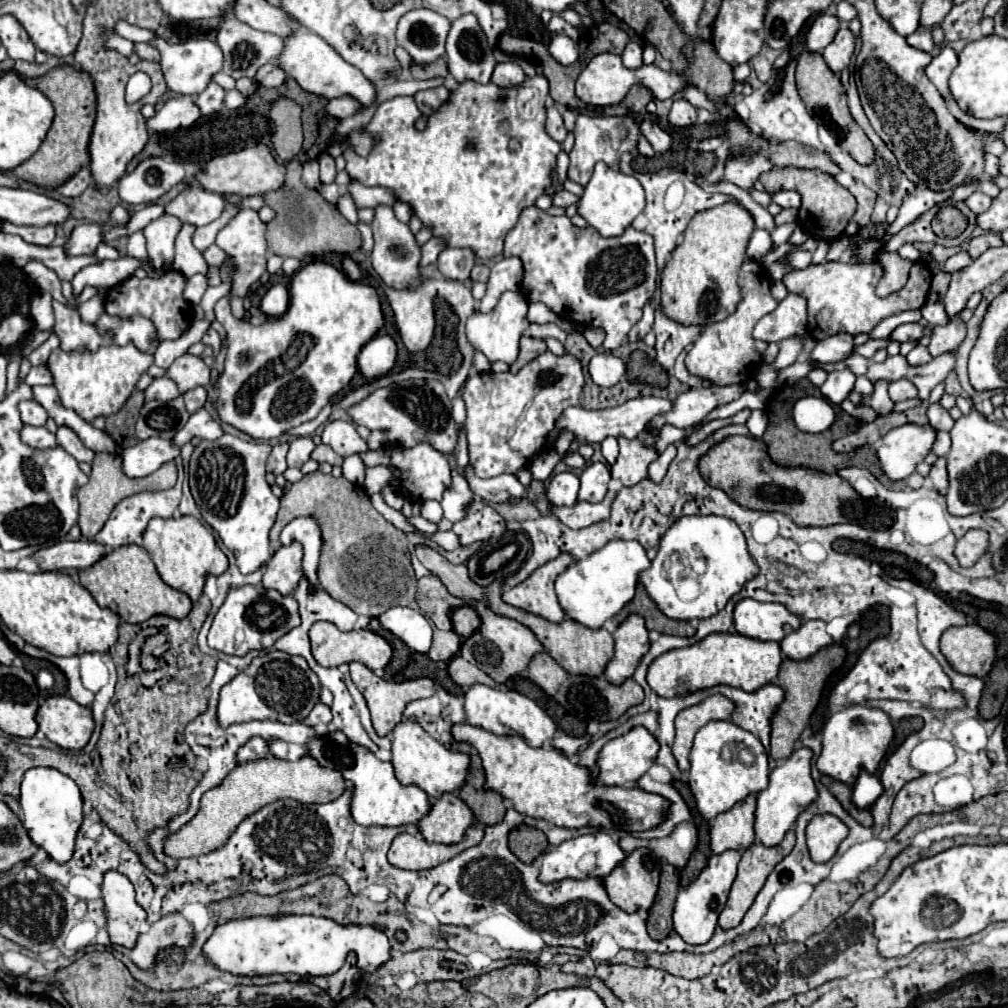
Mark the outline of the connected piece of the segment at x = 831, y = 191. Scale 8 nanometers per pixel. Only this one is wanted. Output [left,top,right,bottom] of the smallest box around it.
[758,167,856,241]

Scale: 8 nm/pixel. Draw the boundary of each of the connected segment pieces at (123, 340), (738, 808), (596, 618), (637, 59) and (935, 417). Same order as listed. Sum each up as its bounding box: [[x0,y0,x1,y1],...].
[[94,313,160,353],[710,795,756,853],[556,541,652,629],[622,41,642,69],[928,403,954,431]]

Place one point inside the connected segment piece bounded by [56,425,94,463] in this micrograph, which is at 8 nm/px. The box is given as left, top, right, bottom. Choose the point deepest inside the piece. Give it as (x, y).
(67, 439)

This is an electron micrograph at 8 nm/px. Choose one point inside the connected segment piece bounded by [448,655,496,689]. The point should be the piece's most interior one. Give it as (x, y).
(465, 674)

